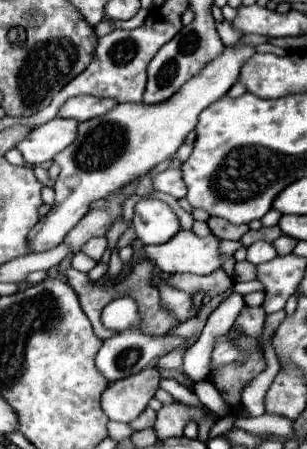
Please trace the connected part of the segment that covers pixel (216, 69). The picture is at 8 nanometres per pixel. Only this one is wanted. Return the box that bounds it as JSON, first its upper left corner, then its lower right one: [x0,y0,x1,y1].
[27,46,255,252]

